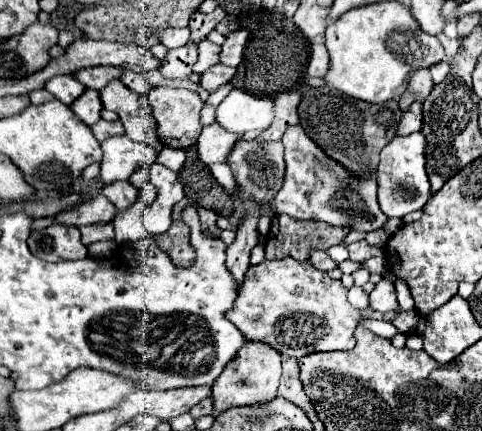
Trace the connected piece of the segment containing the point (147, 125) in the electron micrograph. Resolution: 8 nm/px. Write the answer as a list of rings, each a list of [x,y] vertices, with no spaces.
[[[119,79],[109,81],[109,85],[105,85],[99,91],[99,95],[101,95],[103,107],[109,111],[115,111],[119,115],[119,119],[123,121],[123,125],[129,127],[129,131],[125,133],[127,137],[141,141],[145,145],[151,145],[153,149],[157,149],[157,153],[163,151],[147,97],[133,93]]]

